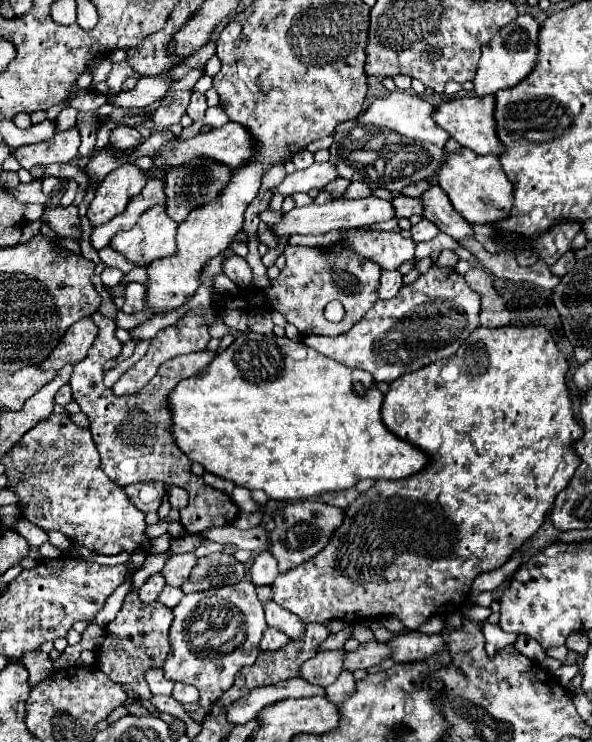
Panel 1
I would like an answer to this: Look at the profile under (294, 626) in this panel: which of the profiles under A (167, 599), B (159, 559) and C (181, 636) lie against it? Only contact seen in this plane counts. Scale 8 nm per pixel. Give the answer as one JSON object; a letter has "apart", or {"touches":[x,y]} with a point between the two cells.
{"A":"apart","B":"apart","C":{"touches":[264,614]}}

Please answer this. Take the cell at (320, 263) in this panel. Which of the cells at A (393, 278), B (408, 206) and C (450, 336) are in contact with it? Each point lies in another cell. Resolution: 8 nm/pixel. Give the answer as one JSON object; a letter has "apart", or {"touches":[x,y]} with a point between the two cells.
{"A":{"touches":[379,284]},"B":"apart","C":{"touches":[346,330]}}

